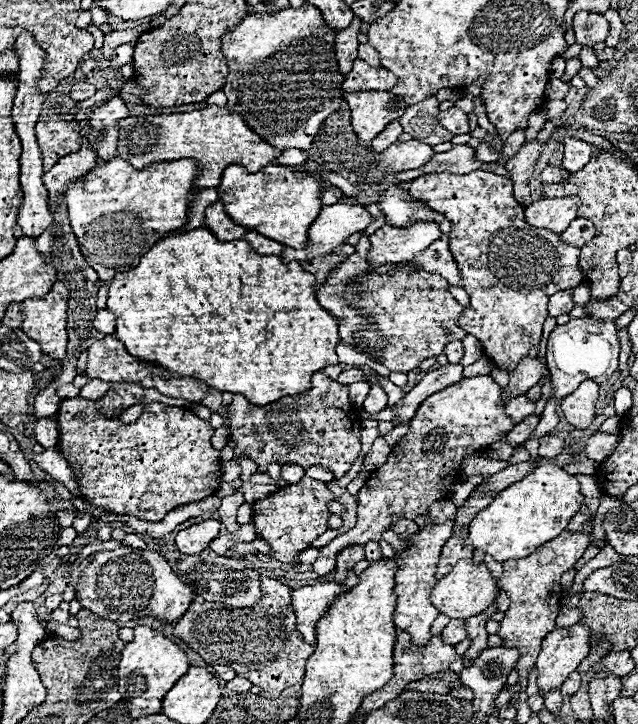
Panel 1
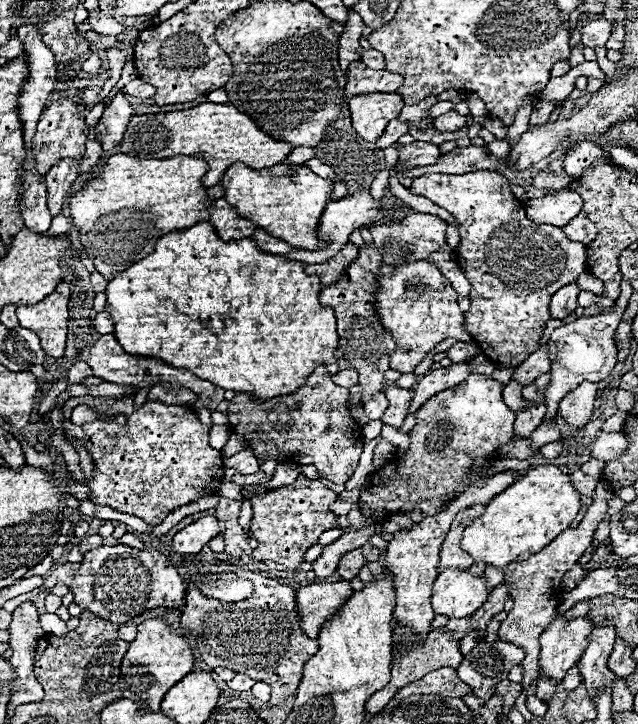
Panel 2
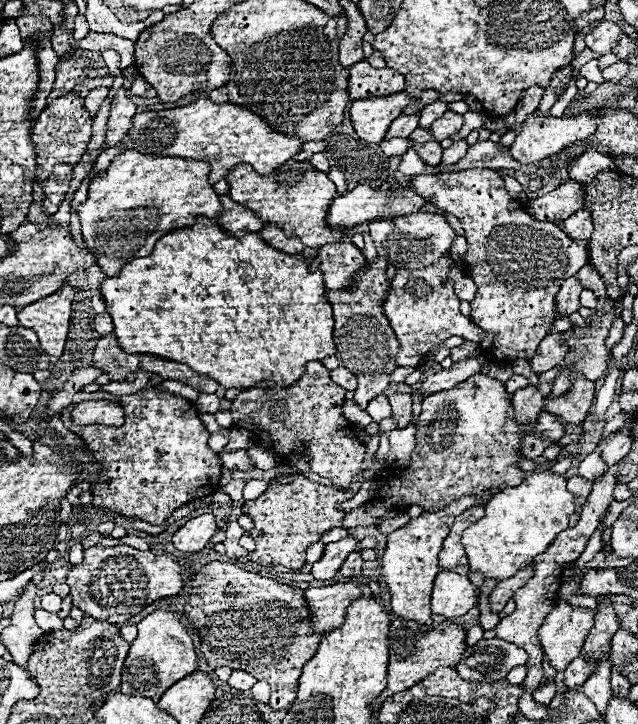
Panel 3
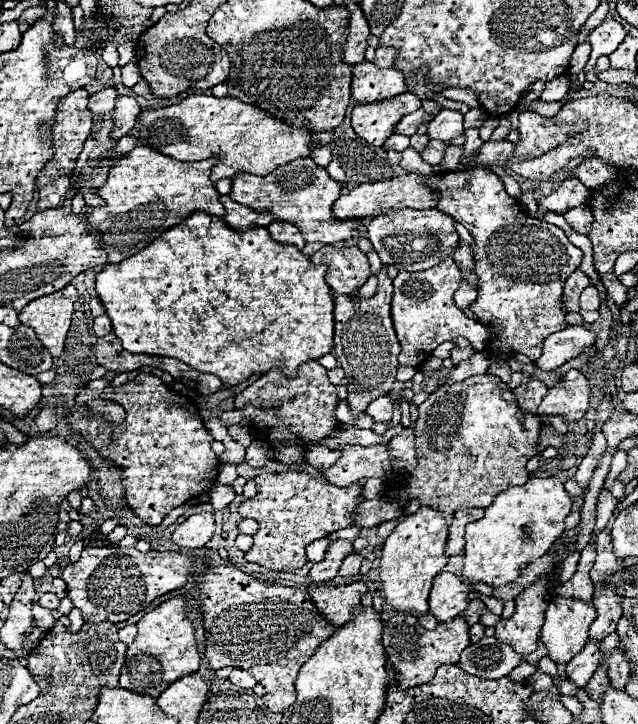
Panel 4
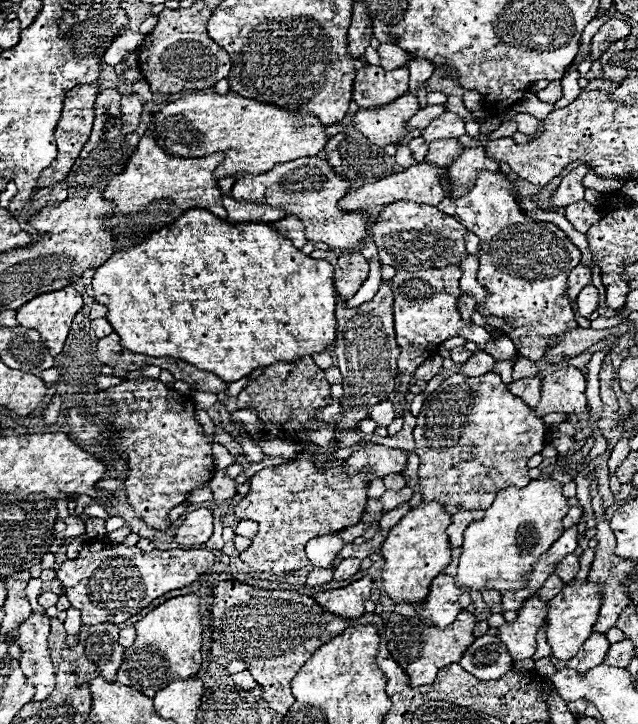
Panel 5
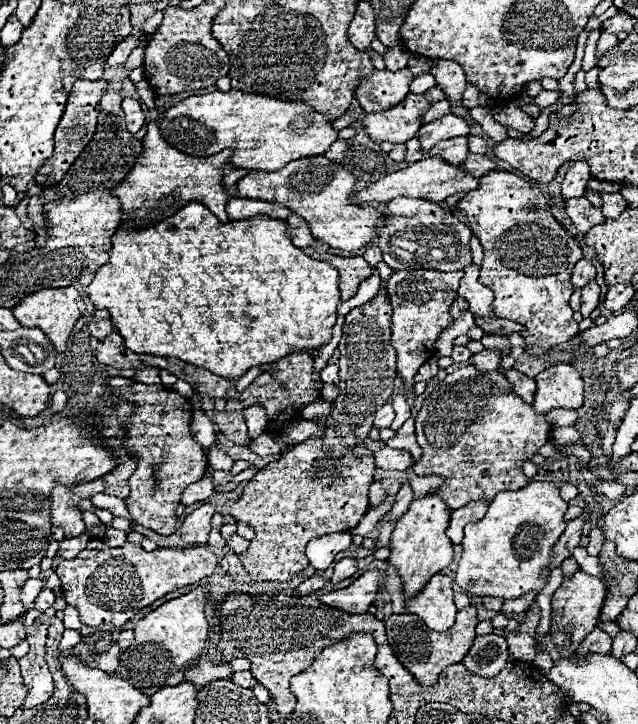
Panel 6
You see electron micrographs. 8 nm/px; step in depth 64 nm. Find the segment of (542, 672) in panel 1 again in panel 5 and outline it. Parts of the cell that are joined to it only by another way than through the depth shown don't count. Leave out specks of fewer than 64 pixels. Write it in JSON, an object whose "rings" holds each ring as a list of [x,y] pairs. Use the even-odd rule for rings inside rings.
{"rings":[[[586,582],[586,584],[568,584],[564,590],[548,602],[548,620],[546,620],[546,638],[552,648],[552,656],[556,660],[570,660],[592,634],[592,626],[598,618],[600,606],[600,586]]]}

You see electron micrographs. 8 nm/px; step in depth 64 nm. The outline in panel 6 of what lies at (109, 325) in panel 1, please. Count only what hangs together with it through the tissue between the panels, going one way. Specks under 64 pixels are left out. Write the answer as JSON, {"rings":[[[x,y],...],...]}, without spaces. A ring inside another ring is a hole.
{"rings":[[[94,320],[90,324],[90,332],[94,338],[104,338],[106,334],[112,332],[112,324],[110,324],[110,320]]]}

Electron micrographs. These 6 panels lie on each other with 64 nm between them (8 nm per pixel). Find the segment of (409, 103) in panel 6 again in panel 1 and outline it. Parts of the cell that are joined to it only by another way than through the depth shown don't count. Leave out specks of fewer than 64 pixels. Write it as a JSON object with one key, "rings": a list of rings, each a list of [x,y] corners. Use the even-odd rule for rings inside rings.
{"rings":[[[366,92],[344,96],[352,110],[352,128],[364,142],[376,138],[386,124],[398,120],[408,104],[390,92]]]}

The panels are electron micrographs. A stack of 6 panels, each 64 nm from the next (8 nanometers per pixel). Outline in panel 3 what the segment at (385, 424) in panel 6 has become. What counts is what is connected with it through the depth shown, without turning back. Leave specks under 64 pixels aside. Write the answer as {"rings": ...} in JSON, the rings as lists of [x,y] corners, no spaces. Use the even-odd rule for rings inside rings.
{"rings":[[[380,394],[378,398],[374,398],[374,400],[366,406],[366,412],[372,416],[372,420],[374,420],[374,422],[380,422],[380,420],[384,420],[384,418],[392,416],[390,402],[388,402],[388,398],[386,398],[384,394]]]}

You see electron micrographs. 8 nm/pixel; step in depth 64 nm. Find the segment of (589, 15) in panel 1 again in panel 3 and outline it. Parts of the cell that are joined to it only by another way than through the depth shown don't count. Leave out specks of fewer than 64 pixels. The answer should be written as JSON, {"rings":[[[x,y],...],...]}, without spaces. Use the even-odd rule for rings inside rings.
{"rings":[[[602,20],[598,26],[594,26],[586,36],[586,46],[590,46],[592,52],[596,54],[608,54],[612,52],[612,44],[620,38],[622,30],[616,22],[608,22],[608,20]]]}

